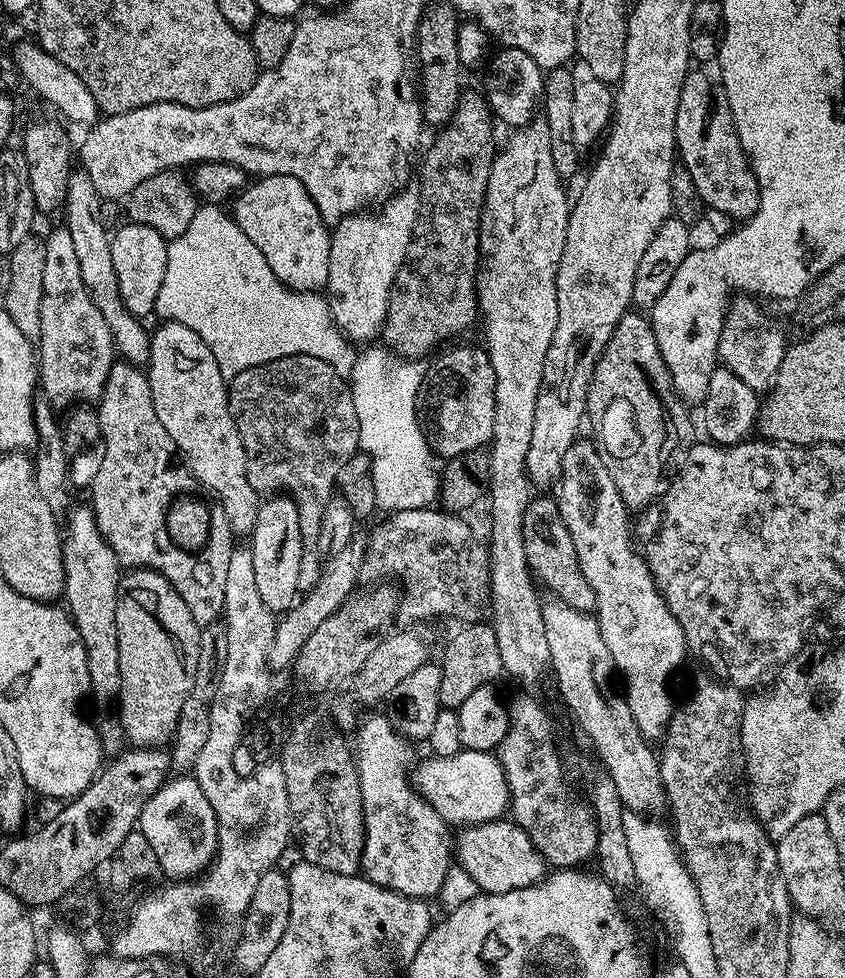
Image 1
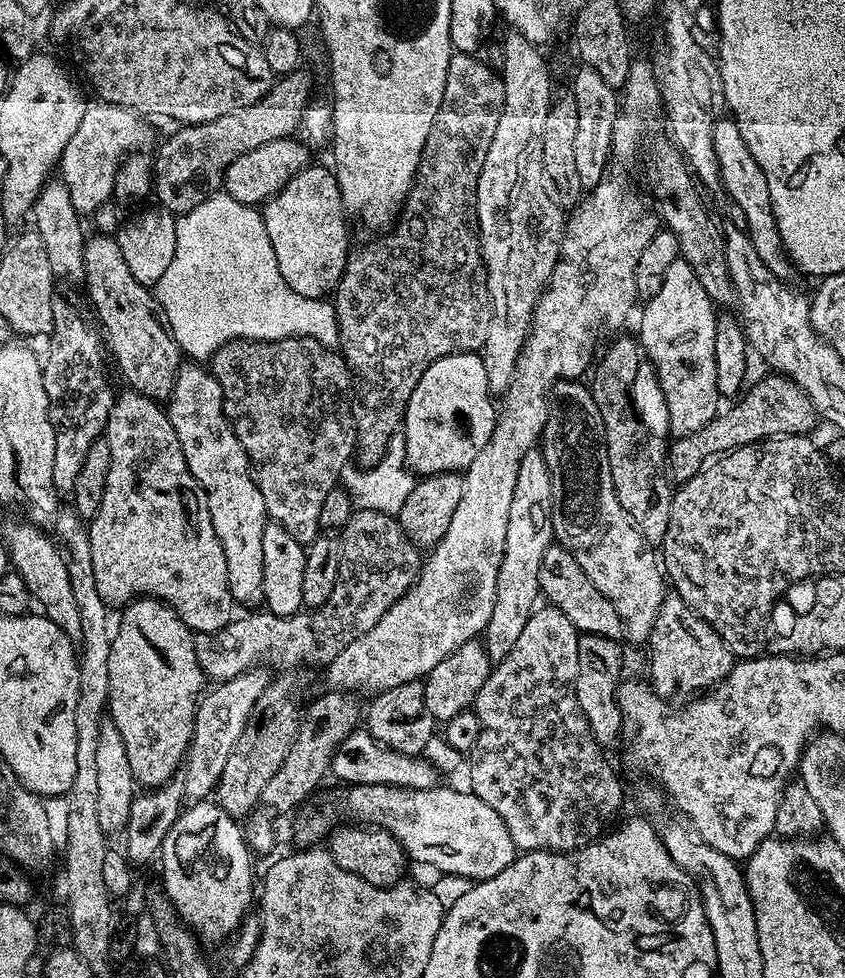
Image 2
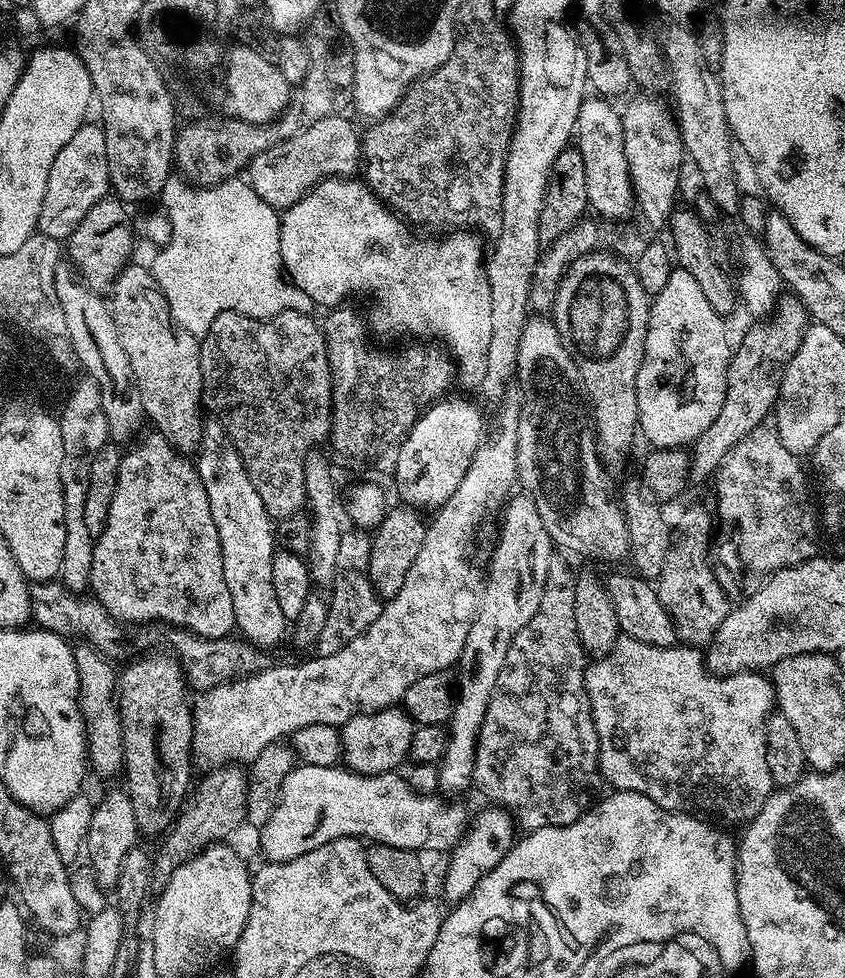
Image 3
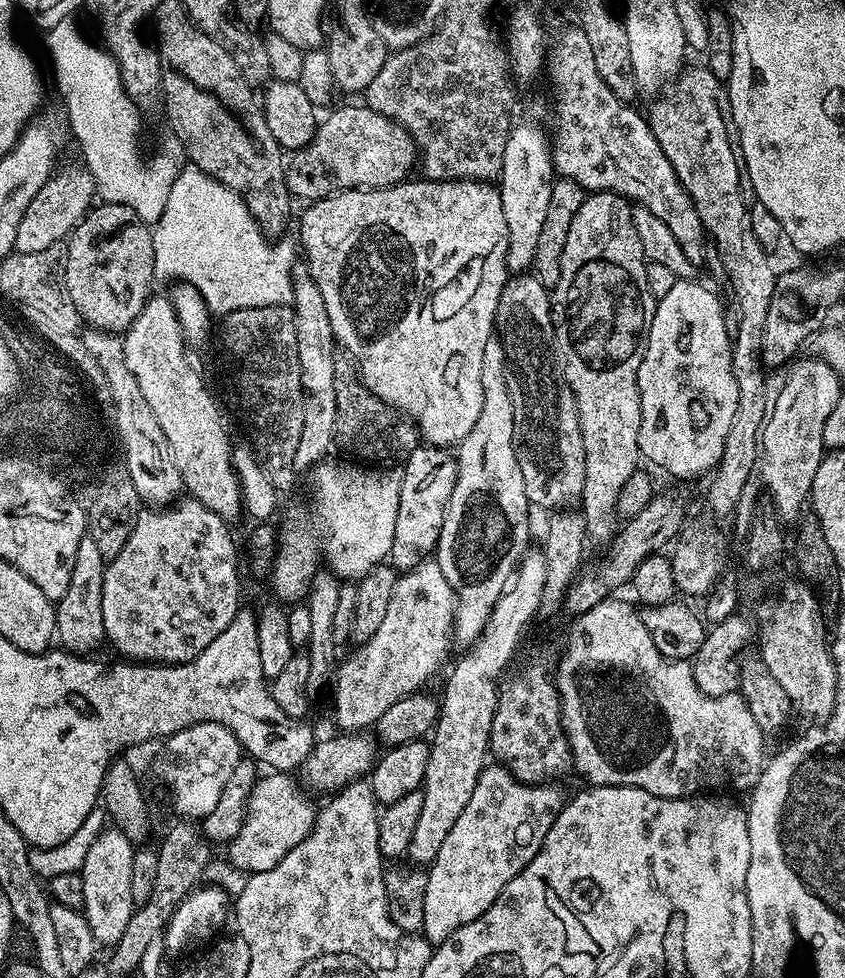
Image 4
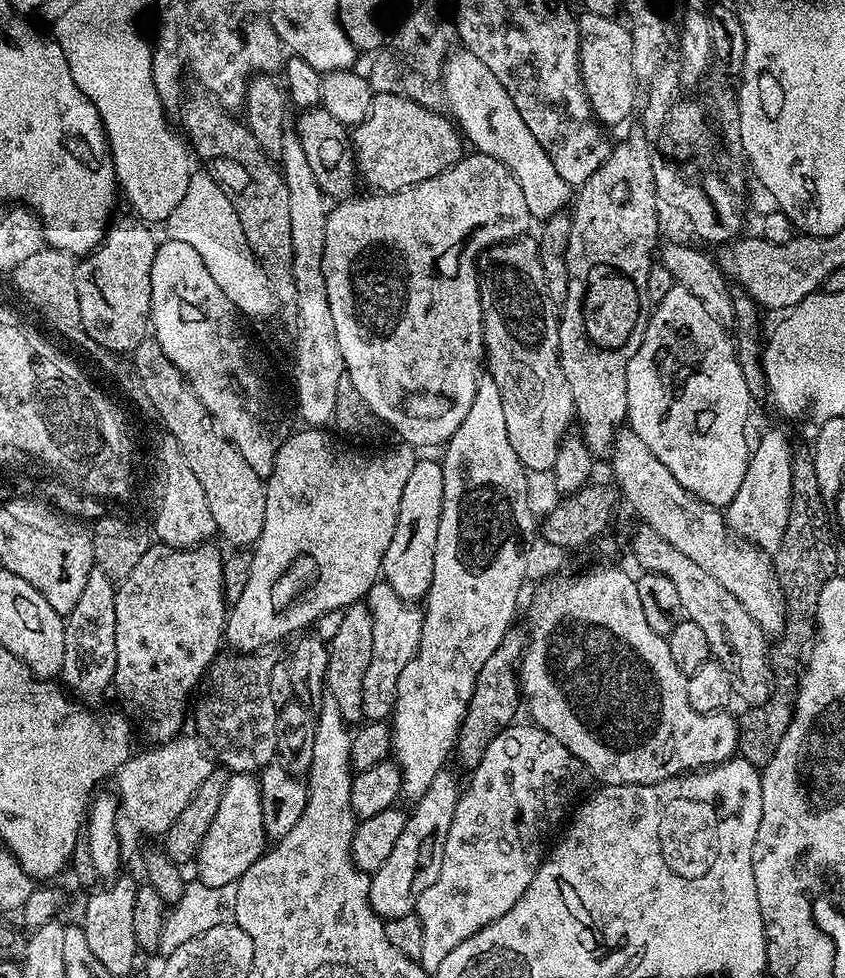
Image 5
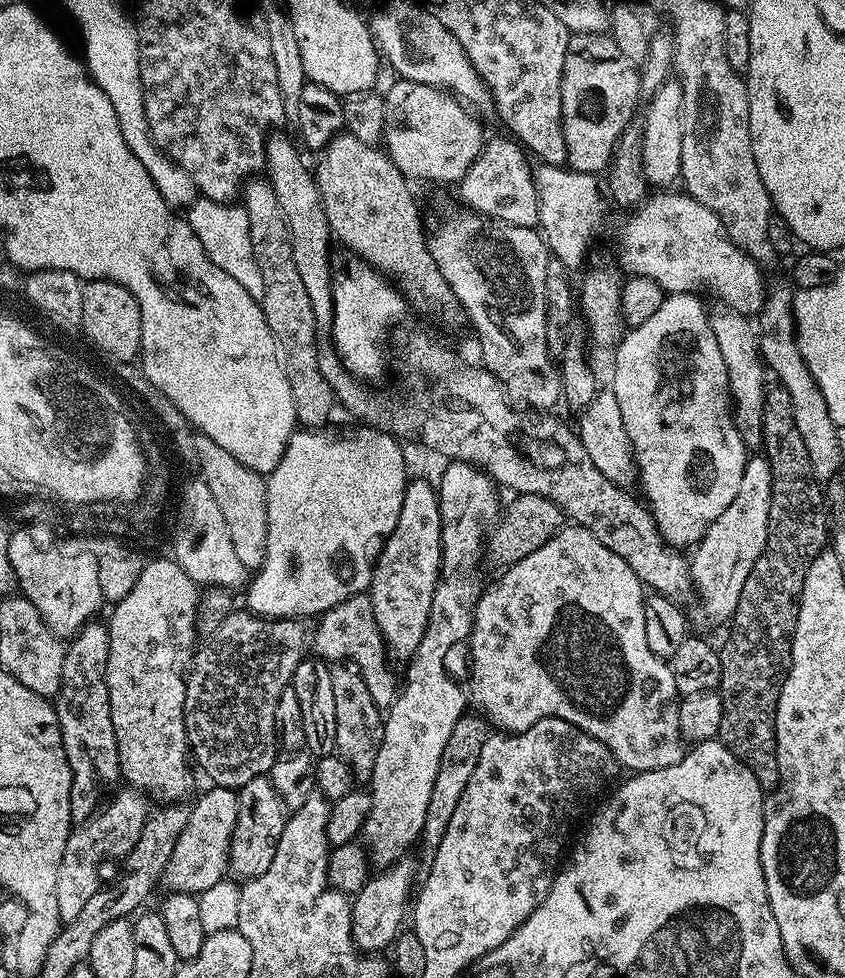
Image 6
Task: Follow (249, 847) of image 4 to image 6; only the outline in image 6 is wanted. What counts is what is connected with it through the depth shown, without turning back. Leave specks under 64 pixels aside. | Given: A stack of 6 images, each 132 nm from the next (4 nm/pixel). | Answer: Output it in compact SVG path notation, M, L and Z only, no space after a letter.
M219 786L209 789L209 792L195 797L196 805L191 805L186 830L182 830L174 846L174 854L170 854L170 862L166 862L162 884L168 892L205 892L219 880L225 879L229 871L228 851L238 818L237 793L233 789Z

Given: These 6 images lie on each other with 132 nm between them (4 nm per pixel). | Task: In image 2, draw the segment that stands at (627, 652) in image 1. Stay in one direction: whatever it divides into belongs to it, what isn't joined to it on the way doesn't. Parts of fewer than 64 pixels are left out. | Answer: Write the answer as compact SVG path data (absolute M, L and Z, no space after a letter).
M557 380L552 385L550 399L548 402L548 417L546 418L546 426L544 427L544 435L538 441L538 451L546 458L546 466L550 470L550 478L552 479L552 534L553 537L564 547L567 552L574 554L574 558L578 562L578 566L582 566L582 570L586 570L586 578L590 578L590 582L594 582L596 589L606 598L610 598L610 602L614 606L617 616L622 621L623 631L628 631L628 636L632 640L647 641L652 627L654 626L654 618L658 614L658 610L662 606L666 595L666 576L662 571L661 561L658 559L655 551L646 550L646 545L642 534L634 526L634 522L626 514L626 510L622 510L622 506L618 502L618 498L614 494L614 482L610 478L610 462L608 461L608 451L604 445L604 423L602 422L602 414L600 407L594 402L591 391L587 387L584 388L580 382L576 380Z

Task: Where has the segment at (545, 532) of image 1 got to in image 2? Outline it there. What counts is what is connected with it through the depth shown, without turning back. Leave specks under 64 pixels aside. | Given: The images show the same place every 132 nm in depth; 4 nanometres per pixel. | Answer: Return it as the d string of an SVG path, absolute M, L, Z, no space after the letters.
M558 542L552 543L542 554L540 590L543 599L548 599L545 601L551 607L562 610L562 614L566 614L566 618L570 618L570 622L577 632L591 636L605 636L611 640L617 639L616 628L618 632L622 621L617 616L610 598L606 598L596 589L594 582L590 582L590 578L586 578L586 570L582 570L582 566L578 566L574 554L567 552Z

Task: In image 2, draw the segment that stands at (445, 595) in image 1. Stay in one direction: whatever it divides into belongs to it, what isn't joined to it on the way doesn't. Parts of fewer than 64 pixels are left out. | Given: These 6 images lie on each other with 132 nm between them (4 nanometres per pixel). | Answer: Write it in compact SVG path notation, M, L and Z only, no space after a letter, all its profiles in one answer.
M365 508L353 511L352 517L339 533L340 538L340 565L338 566L338 582L334 582L334 591L321 608L313 608L307 614L295 616L276 616L267 610L252 610L249 616L232 619L229 624L217 632L197 632L196 653L200 669L205 677L212 682L221 682L242 674L249 668L267 666L272 670L300 670L303 664L312 666L320 664L326 666L354 638L362 638L374 626L378 626L378 618L410 590L416 580L422 563L421 549L412 543L412 539L402 530L399 519L387 512L375 512Z

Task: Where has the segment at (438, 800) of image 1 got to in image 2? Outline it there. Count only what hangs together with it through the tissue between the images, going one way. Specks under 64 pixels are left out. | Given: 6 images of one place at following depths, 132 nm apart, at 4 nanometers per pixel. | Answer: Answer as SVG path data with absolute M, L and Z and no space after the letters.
M364 726L357 727L340 743L332 759L330 772L344 786L385 784L395 788L435 788L438 784L438 773L423 758L390 750L385 744L379 744Z

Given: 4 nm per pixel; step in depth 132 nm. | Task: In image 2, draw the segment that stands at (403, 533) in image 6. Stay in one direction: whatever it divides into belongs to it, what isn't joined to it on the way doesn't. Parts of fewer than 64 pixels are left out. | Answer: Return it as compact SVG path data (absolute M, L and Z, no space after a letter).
M455 352L438 358L418 378L404 411L404 463L420 478L443 472L463 473L478 458L478 450L486 446L497 411L493 393L488 391L483 355Z

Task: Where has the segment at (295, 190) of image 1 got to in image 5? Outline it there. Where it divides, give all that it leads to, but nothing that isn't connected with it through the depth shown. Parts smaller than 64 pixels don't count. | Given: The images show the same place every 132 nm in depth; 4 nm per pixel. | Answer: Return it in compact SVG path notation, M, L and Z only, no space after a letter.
M473 151L472 156L461 155L460 161L452 165L448 171L434 178L426 178L409 188L387 194L368 194L361 200L348 198L331 209L326 218L326 250L322 254L322 270L326 278L326 294L330 302L330 315L334 318L334 330L338 334L338 350L342 350L346 379L358 390L362 402L374 410L374 414L389 429L392 428L401 436L405 445L417 450L443 446L448 439L462 426L462 418L470 410L470 402L474 402L476 377L481 375L484 355L484 311L480 305L480 281L474 261L485 250L494 244L503 244L505 240L523 237L528 224L533 223L530 210L526 210L526 198L522 198L522 186L510 174L502 162L490 158L486 154Z

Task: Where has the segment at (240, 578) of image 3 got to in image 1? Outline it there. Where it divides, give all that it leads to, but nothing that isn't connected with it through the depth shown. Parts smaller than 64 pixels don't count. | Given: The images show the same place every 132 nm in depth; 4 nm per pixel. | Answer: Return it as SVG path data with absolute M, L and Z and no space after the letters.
M173 320L159 326L161 328L157 332L151 333L150 358L146 365L150 394L154 398L154 414L158 414L158 422L162 422L166 434L170 434L177 453L194 479L219 500L233 533L251 533L262 500L254 486L250 486L250 478L246 478L246 450L242 446L238 426L228 405L226 377L222 370L218 370L218 362L214 362L210 346L206 346L206 342L202 342L202 338L198 338L190 326L182 326Z

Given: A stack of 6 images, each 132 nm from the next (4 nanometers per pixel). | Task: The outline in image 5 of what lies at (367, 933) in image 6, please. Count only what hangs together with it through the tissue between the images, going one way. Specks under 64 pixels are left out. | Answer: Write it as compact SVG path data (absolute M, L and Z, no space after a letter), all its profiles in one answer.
M443 770L435 775L426 794L414 801L394 851L386 857L386 863L377 872L371 873L370 906L383 921L413 915L418 898L422 898L422 894L438 882L438 874L442 874L446 834L450 834L450 822L454 822L454 810L462 791L462 784L449 772Z

